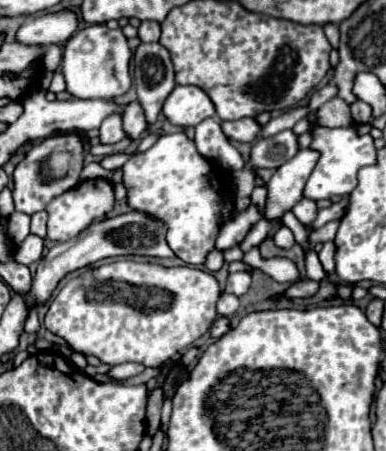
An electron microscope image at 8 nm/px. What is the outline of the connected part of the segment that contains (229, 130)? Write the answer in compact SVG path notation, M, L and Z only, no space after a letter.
M241 118L241 120L233 120L233 122L221 122L223 134L231 140L237 142L253 142L257 138L257 134L261 132L261 124L255 118Z

